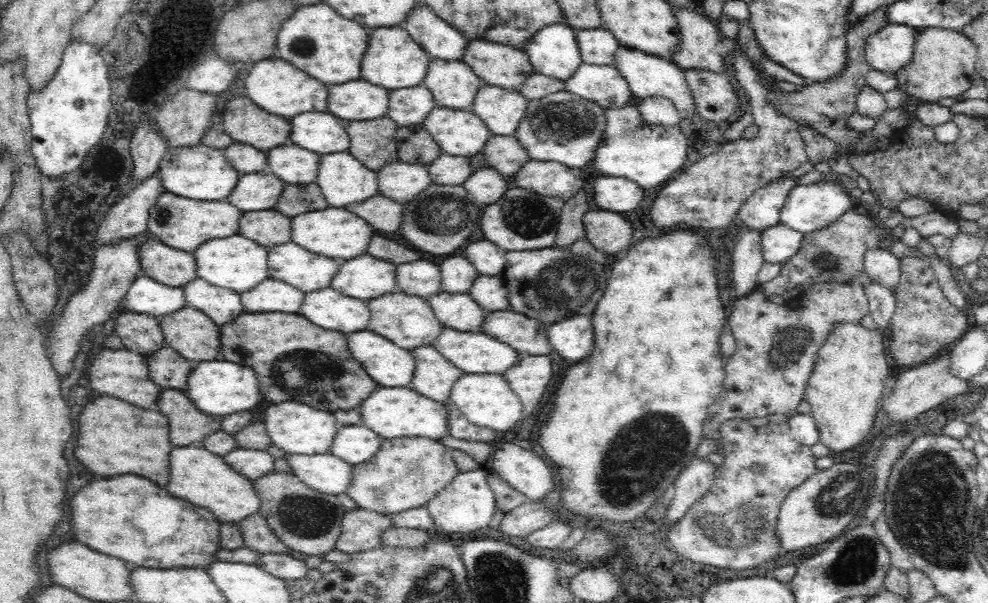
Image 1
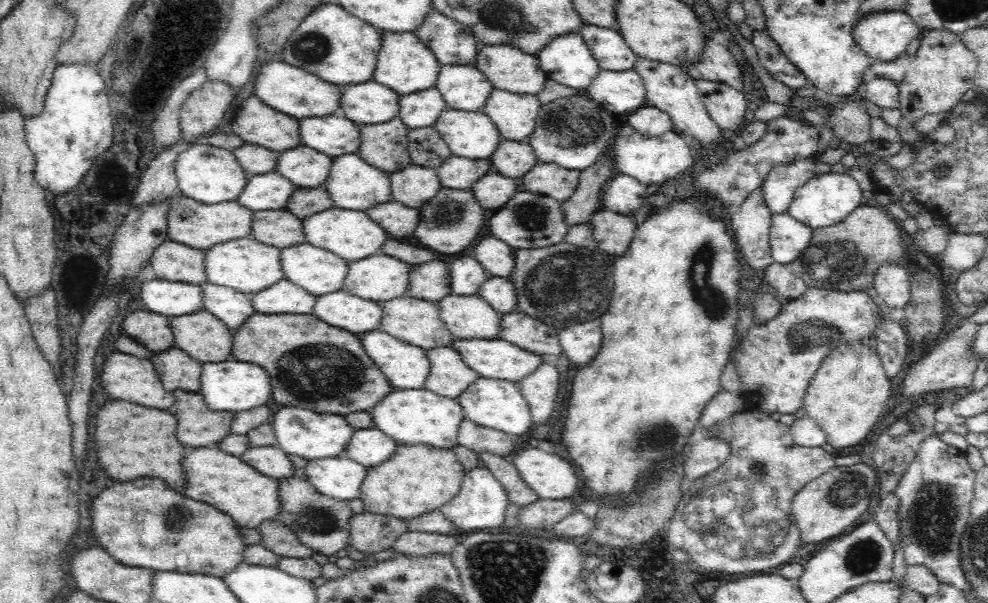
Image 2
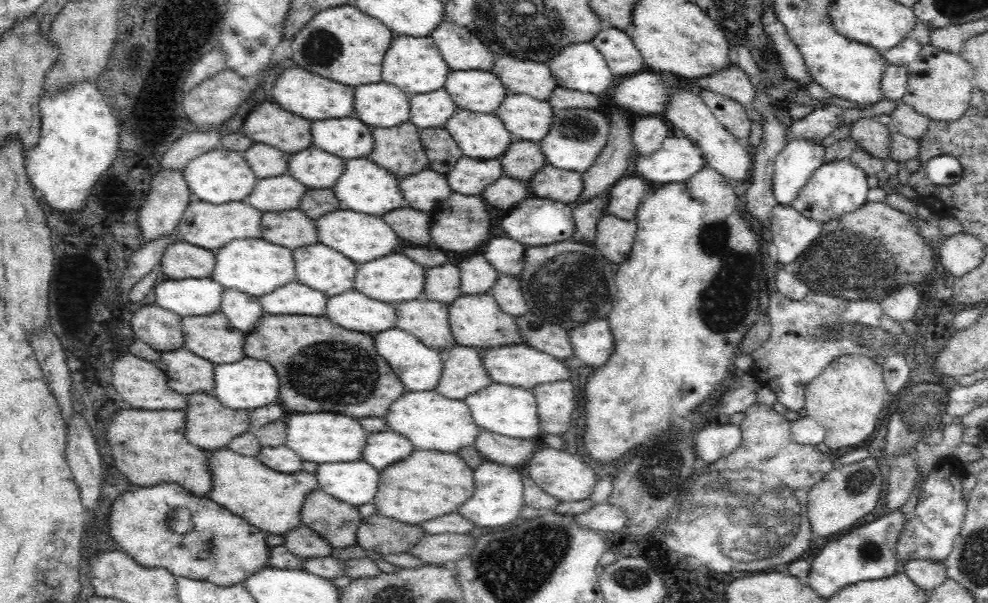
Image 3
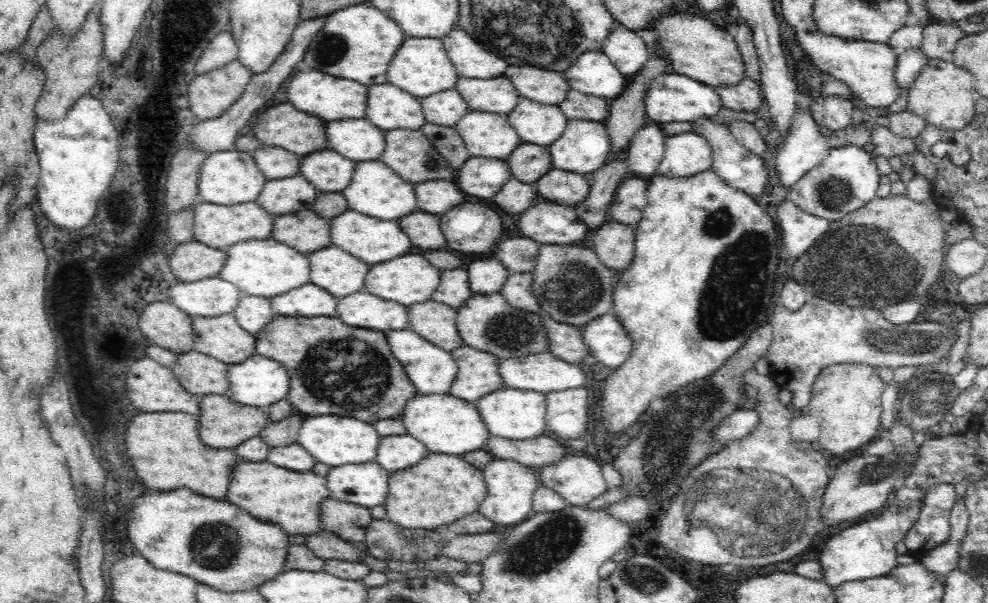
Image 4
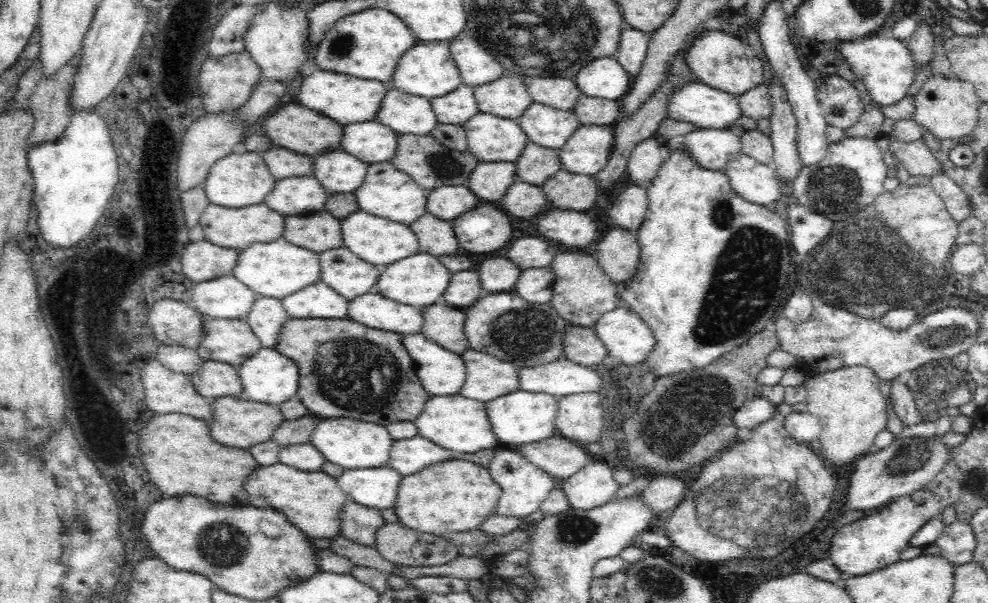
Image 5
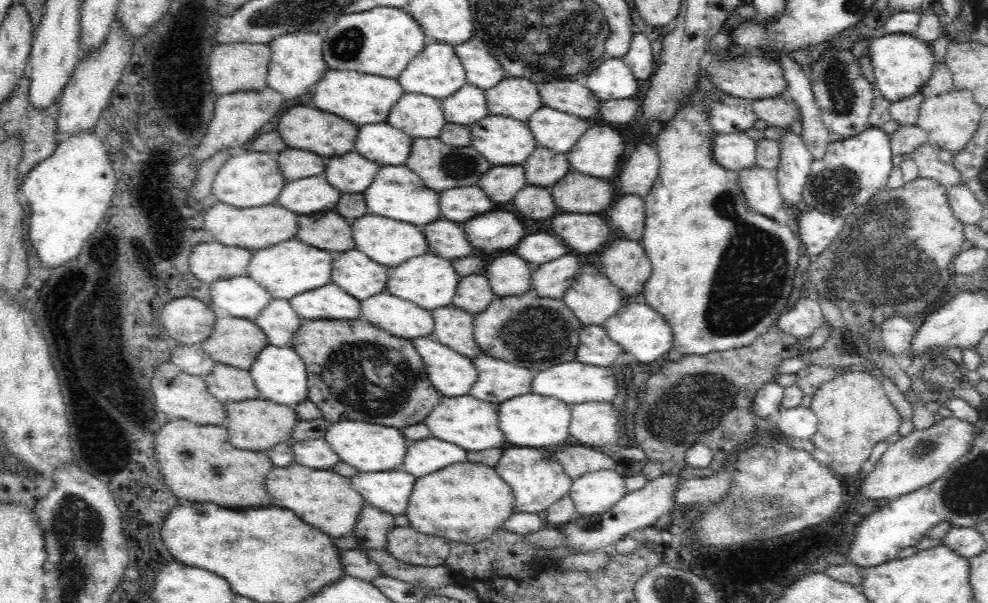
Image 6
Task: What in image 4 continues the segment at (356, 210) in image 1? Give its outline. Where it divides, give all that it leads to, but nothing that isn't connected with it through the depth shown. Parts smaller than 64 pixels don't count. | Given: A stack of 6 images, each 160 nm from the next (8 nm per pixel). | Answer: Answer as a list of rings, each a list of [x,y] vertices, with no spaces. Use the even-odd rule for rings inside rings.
[[[416,211],[396,220],[409,236],[411,245],[422,250],[444,249],[445,236],[441,232],[441,219],[432,213]]]

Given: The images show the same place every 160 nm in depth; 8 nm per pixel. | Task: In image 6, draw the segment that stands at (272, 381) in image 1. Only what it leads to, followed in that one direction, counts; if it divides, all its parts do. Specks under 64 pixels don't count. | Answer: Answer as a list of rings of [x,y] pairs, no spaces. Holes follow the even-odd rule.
[[[366,320],[304,321],[290,346],[306,365],[308,399],[331,424],[352,420],[402,430],[425,423],[443,398],[430,382],[413,342],[372,328]],[[364,362],[372,362],[372,376],[366,376]]]

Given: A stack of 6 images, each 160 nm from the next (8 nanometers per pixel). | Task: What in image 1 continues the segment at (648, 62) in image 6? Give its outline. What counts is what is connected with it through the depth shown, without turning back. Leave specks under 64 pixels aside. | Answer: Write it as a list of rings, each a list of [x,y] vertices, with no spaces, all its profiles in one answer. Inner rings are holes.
[[[605,28],[576,29],[577,48],[586,64],[615,66],[615,52],[621,47]]]

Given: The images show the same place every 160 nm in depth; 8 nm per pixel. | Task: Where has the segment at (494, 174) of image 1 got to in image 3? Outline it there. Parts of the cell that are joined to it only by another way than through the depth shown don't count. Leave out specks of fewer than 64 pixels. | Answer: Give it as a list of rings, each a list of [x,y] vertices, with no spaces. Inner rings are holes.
[[[507,175],[489,184],[481,195],[484,202],[498,210],[508,210],[512,204],[518,204],[528,197],[528,186],[524,186],[519,180],[512,180]]]

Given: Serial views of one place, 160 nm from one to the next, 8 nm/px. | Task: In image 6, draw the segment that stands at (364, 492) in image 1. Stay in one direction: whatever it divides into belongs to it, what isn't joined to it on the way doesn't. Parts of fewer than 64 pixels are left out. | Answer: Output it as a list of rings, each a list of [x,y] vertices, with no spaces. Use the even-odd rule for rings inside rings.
[[[470,461],[451,464],[438,472],[428,473],[416,479],[411,494],[410,504],[405,510],[411,527],[424,535],[437,536],[447,541],[460,541],[466,544],[483,541],[496,530],[502,529],[510,516],[518,513],[513,489],[501,479],[495,467]]]

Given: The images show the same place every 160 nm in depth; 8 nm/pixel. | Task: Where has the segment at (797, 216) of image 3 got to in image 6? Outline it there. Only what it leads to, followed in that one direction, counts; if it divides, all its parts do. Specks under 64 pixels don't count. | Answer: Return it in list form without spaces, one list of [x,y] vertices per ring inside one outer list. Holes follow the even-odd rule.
[[[808,209],[800,214],[796,222],[791,223],[799,232],[801,244],[806,248],[806,252],[816,256],[824,252],[832,240],[840,234],[845,226],[845,217]]]

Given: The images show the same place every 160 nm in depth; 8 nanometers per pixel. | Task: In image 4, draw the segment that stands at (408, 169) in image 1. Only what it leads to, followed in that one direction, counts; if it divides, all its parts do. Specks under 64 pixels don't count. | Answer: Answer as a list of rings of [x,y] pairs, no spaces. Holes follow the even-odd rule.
[[[432,179],[416,184],[415,195],[420,211],[438,217],[470,198],[457,187],[455,181],[444,179]]]

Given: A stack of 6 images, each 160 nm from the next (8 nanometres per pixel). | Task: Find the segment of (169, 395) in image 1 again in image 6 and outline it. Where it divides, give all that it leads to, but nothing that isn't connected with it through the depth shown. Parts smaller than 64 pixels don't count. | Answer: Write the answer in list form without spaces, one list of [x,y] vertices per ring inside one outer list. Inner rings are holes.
[[[264,398],[254,400],[236,401],[225,405],[225,414],[227,414],[227,435],[229,442],[236,448],[248,451],[267,451],[277,444],[290,444],[292,433],[299,419],[295,408],[282,404],[273,403]]]

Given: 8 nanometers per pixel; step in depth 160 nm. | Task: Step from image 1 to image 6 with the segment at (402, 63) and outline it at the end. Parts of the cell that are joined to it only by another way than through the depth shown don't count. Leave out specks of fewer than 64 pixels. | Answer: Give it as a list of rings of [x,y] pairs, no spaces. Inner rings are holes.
[[[428,42],[407,64],[397,79],[404,92],[430,96],[439,101],[452,96],[453,92],[467,83],[464,65],[455,51],[455,47],[451,44],[436,42]]]

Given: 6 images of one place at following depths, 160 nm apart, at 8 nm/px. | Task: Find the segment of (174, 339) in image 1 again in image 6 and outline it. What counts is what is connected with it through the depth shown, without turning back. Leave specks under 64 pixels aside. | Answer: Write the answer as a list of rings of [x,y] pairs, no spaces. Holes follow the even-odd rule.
[[[217,317],[212,334],[202,343],[202,348],[215,364],[231,365],[233,368],[249,371],[258,354],[268,345],[267,336],[255,321],[236,317]]]

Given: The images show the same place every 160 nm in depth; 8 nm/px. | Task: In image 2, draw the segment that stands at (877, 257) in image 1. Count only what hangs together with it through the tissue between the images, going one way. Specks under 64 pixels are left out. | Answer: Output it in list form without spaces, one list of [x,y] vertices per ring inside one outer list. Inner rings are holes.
[[[886,263],[878,267],[873,286],[882,300],[896,313],[911,297],[911,282],[904,264]]]

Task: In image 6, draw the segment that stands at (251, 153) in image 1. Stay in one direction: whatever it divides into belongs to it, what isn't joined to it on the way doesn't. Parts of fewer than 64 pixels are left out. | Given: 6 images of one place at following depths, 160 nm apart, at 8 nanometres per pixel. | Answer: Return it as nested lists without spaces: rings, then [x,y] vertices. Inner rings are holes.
[[[284,149],[276,155],[278,167],[286,181],[298,180],[302,177],[324,175],[326,158],[313,152],[300,149]]]

